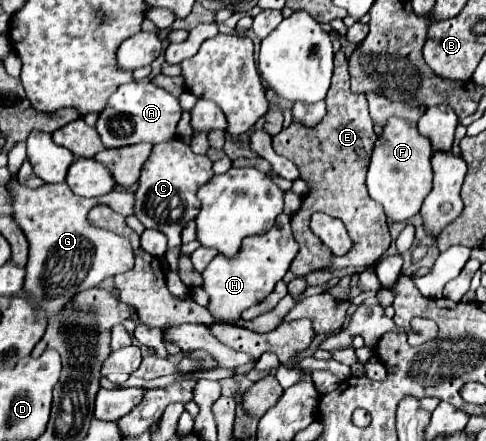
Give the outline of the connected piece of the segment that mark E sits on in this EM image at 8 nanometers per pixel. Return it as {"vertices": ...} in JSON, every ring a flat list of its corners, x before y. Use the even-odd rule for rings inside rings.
{"vertices":[[343,52,335,54,333,80,325,100,327,114,317,126,305,128,303,124,293,122,289,128,281,130,273,138,275,152,295,162,301,172,301,178,309,186,309,194,303,196,301,208,291,216,291,228,299,244,299,252,289,268,295,276,307,276,309,272,315,270,331,270,331,268,339,270,347,266,365,268,377,262,391,244,387,218,381,206,377,206,369,198,365,186,365,174,371,162,371,152,377,136,373,132,373,122,367,112,367,98,361,94,353,94,349,90,347,58],[313,212,325,212,329,216,335,216,347,226,347,232,353,240,353,248,345,256,337,258,335,254,331,254,309,230,309,218]]}

